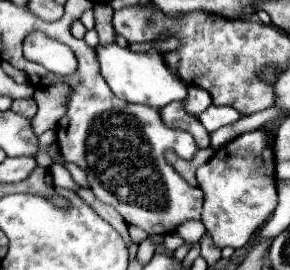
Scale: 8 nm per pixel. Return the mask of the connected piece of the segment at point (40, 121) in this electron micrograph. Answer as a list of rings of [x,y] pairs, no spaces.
[[[57,82],[49,88],[37,88],[35,90],[35,102],[39,106],[37,116],[31,120],[33,122],[33,130],[37,132],[37,136],[41,136],[45,130],[55,128],[57,122],[65,116],[65,106],[67,106],[67,96],[69,96],[69,86],[65,82]]]

